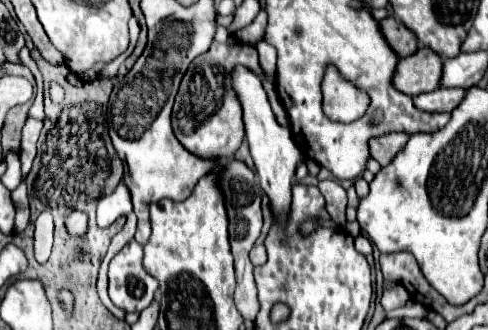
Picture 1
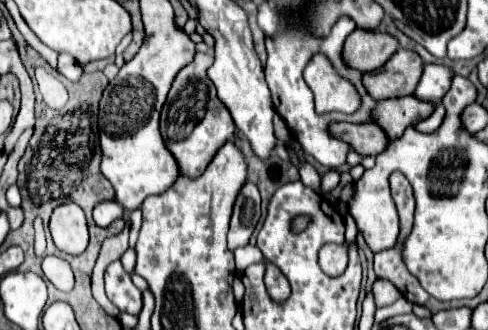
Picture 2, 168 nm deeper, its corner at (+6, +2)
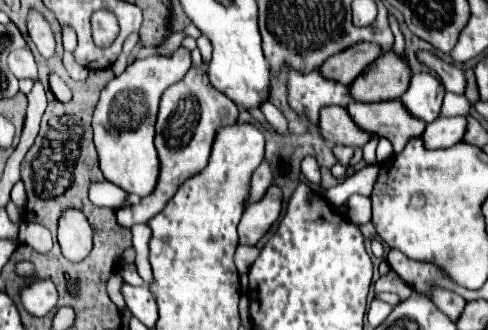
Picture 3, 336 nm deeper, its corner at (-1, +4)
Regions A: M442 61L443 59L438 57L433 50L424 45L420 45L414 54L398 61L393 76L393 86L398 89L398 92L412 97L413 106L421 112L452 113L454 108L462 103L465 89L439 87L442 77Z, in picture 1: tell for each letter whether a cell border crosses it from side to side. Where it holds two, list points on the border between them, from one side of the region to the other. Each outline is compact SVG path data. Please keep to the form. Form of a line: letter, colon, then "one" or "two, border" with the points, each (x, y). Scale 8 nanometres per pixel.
A: two, border (439, 87), (417, 93), (412, 97)

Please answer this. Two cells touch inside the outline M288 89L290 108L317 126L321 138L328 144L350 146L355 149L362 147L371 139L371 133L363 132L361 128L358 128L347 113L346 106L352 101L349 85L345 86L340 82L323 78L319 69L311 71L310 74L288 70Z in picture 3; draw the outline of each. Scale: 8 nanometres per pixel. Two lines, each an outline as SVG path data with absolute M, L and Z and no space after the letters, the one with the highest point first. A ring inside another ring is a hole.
M319 69L310 74L288 70L288 89L290 108L315 126L318 125L319 111L324 106L346 107L352 101L349 85L323 78Z
M338 105L324 106L319 111L317 129L321 138L328 144L362 147L371 139L371 133L363 132L347 113L346 107Z

